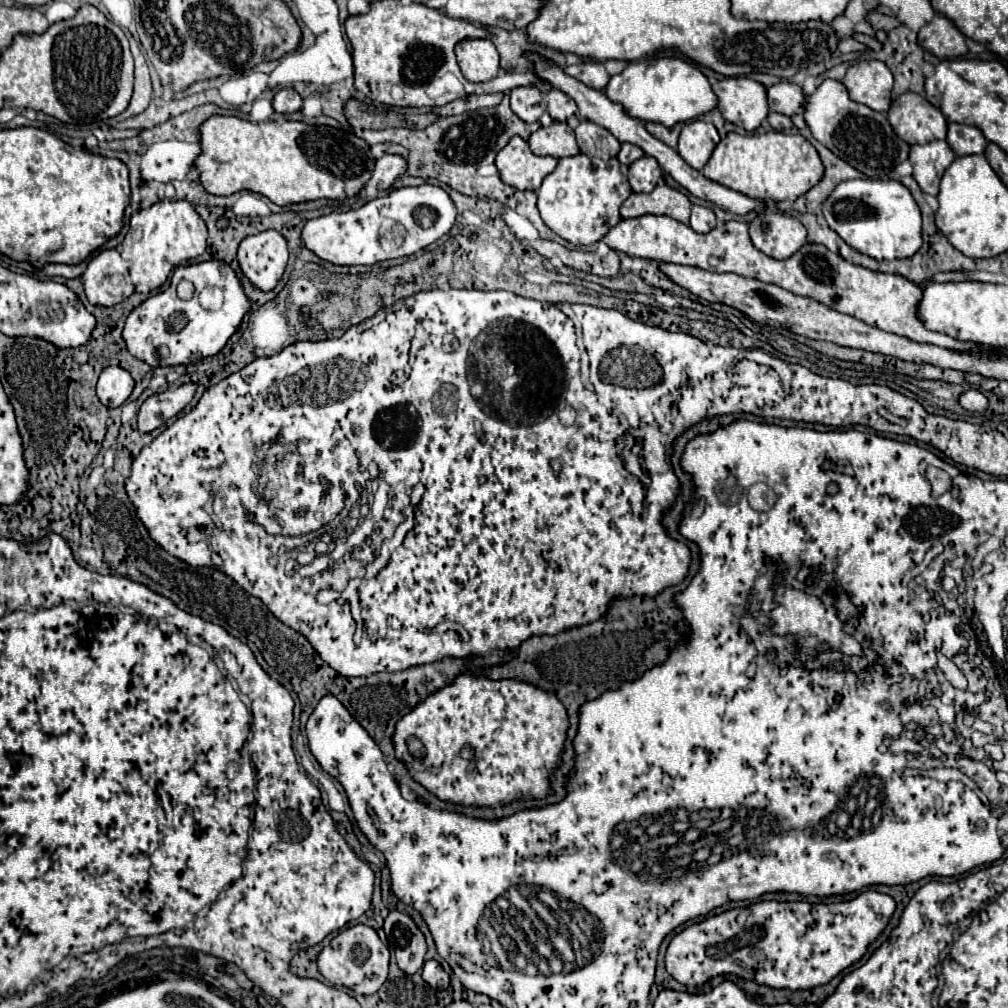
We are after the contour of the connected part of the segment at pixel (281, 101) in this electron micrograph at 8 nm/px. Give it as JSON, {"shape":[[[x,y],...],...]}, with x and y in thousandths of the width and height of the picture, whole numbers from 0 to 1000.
{"shape":[[[282,87],[282,89],[278,89],[278,91],[272,93],[270,105],[272,105],[274,111],[290,113],[290,111],[296,111],[300,107],[300,97],[298,97],[298,93],[294,89]]]}

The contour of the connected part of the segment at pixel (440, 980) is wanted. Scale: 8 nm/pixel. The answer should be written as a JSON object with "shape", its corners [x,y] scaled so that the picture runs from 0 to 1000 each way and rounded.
{"shape":[[[425,952],[419,960],[419,970],[425,978],[433,982],[442,982],[446,976],[446,968],[440,964],[440,960],[433,952]]]}

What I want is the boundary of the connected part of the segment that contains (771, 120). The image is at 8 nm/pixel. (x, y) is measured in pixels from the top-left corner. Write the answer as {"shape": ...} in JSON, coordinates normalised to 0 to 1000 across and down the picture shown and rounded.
{"shape":[[[764,111],[762,113],[762,123],[768,127],[768,129],[786,129],[786,119],[784,115],[778,115],[778,113],[772,113],[772,111]]]}

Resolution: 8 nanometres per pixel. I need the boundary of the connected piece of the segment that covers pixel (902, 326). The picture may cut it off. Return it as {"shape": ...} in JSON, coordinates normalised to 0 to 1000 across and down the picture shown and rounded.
{"shape":[[[641,212],[641,214],[627,216],[627,218],[615,218],[609,226],[605,226],[605,230],[597,236],[597,240],[601,240],[607,248],[615,248],[623,254],[643,256],[651,260],[692,264],[704,270],[728,270],[740,276],[764,280],[788,292],[812,298],[835,312],[843,312],[859,319],[861,323],[867,323],[877,329],[891,331],[891,333],[899,333],[907,339],[927,341],[933,345],[952,347],[952,349],[980,347],[978,343],[952,339],[938,331],[919,327],[917,321],[909,315],[909,306],[911,306],[911,298],[915,296],[915,288],[913,284],[899,278],[897,274],[865,270],[861,266],[847,264],[839,260],[833,252],[827,252],[813,242],[798,242],[790,252],[786,252],[780,258],[764,256],[748,246],[742,234],[742,224],[738,220],[730,220],[730,218],[714,220],[702,232],[692,232],[683,222],[677,222],[665,214]]]}

